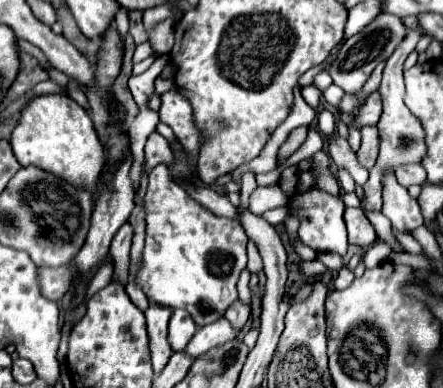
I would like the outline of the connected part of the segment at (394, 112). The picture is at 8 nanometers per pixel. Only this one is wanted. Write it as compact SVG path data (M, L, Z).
M409 30L409 36L393 52L393 56L387 60L385 70L383 70L383 80L381 80L381 86L379 86L379 92L381 92L381 98L383 98L383 114L381 114L381 118L377 122L377 130L379 130L379 158L377 158L375 166L371 168L371 176L369 176L367 184L363 186L365 196L367 196L367 204L365 204L367 210L381 210L381 204L383 204L381 192L383 192L383 176L385 176L385 172L393 172L397 166L403 166L403 164L419 164L423 160L423 156L427 154L423 126L417 120L417 116L403 102L403 98L405 98L403 62L415 50L415 44L417 44L419 38L421 38L419 32Z

